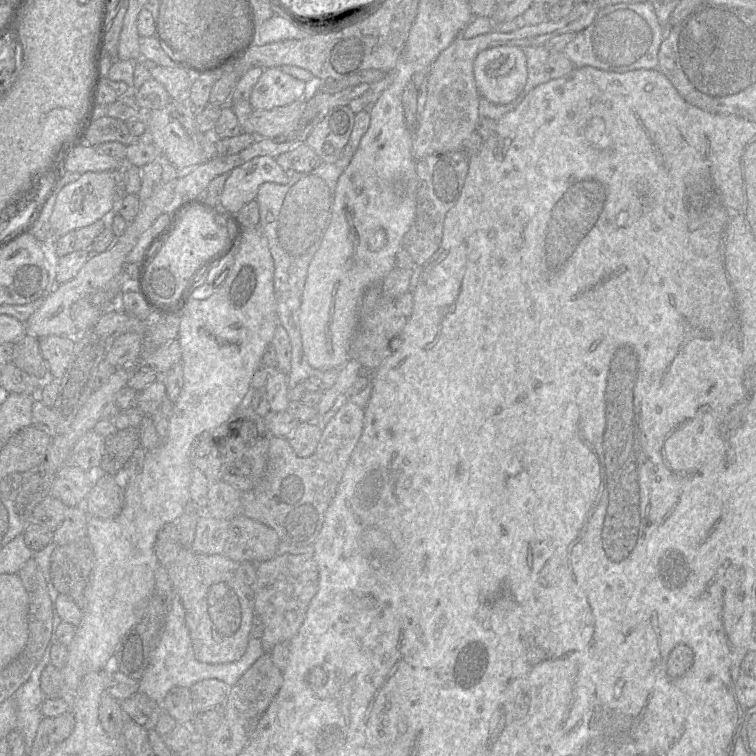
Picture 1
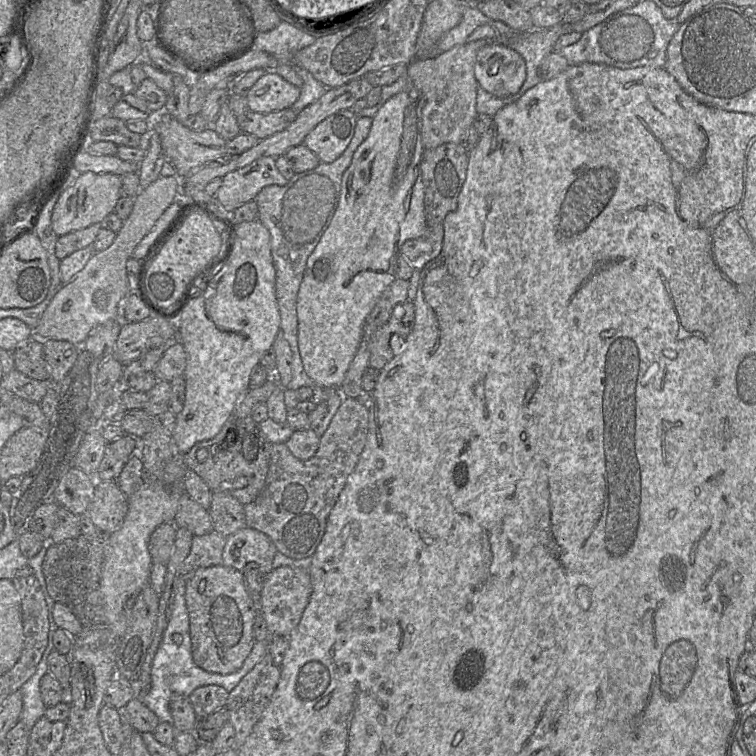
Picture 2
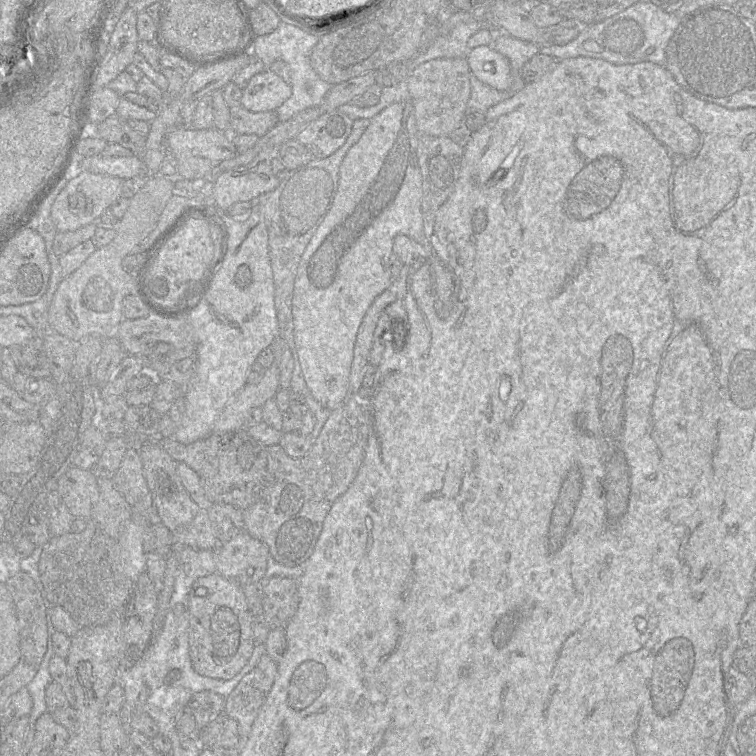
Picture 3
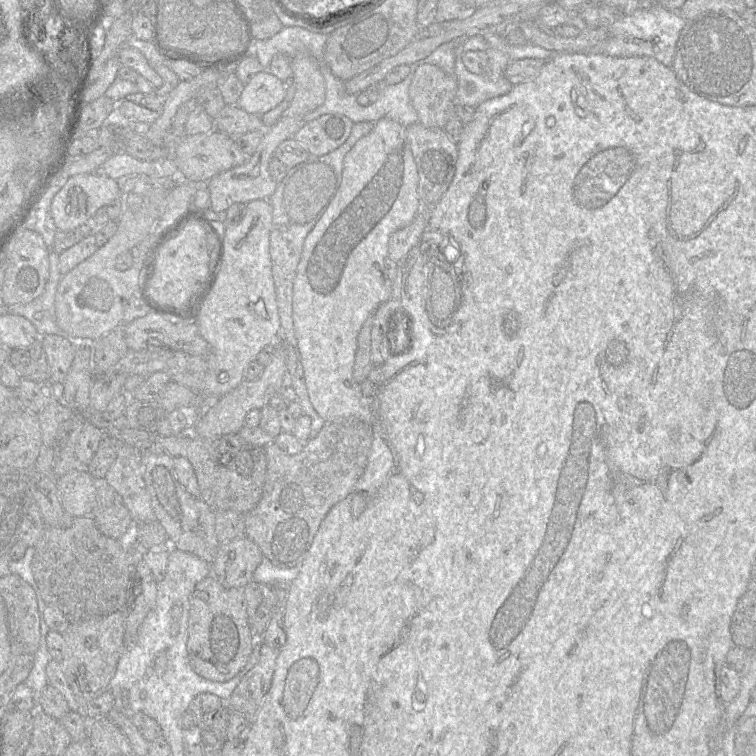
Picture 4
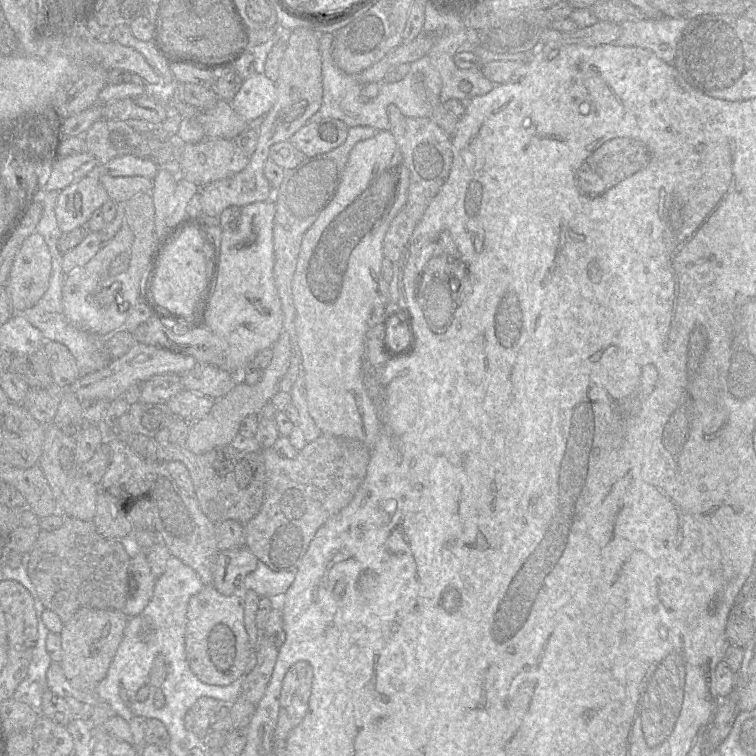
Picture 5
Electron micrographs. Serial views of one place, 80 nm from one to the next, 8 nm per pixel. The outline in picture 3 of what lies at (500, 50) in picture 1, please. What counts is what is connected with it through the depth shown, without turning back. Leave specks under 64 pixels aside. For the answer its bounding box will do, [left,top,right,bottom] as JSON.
[467,46,512,91]

